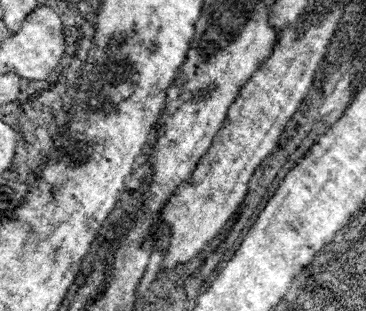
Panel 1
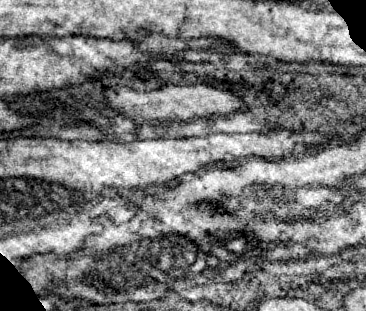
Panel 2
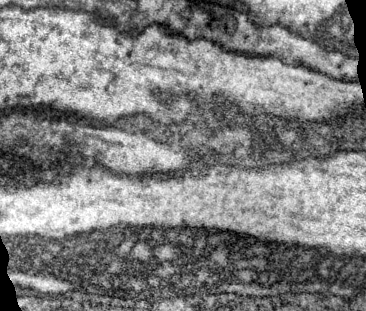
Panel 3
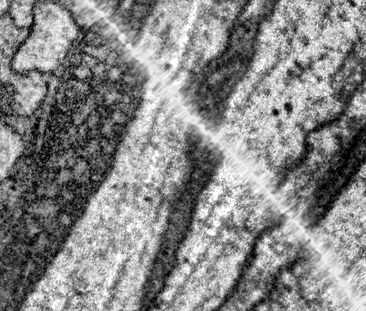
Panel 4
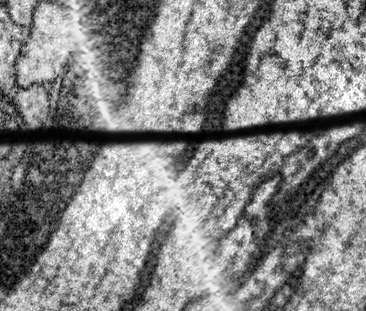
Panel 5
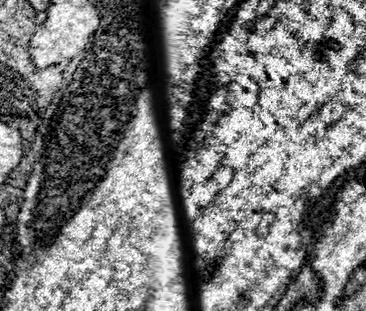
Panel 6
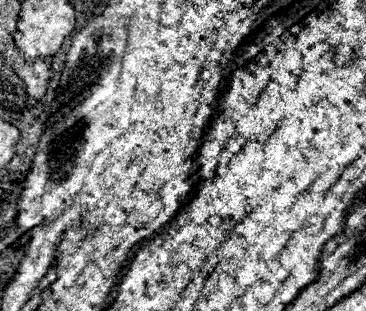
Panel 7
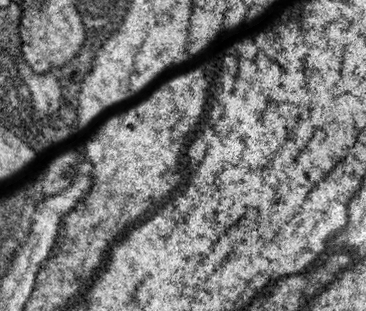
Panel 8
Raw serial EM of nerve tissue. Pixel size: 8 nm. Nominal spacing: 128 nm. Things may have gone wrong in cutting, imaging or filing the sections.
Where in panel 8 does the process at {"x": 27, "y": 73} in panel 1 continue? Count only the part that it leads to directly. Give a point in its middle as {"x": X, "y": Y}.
{"x": 52, "y": 31}

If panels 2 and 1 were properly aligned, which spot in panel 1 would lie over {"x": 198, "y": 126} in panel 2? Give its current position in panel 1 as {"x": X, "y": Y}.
{"x": 199, "y": 184}

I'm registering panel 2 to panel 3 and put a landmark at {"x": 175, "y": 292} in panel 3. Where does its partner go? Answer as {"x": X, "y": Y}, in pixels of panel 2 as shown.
{"x": 201, "y": 291}

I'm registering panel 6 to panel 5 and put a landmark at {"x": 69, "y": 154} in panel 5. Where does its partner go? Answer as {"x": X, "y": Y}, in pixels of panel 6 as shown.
{"x": 81, "y": 173}

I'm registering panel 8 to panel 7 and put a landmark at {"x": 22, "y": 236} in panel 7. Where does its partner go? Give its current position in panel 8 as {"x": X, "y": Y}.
{"x": 8, "y": 209}

